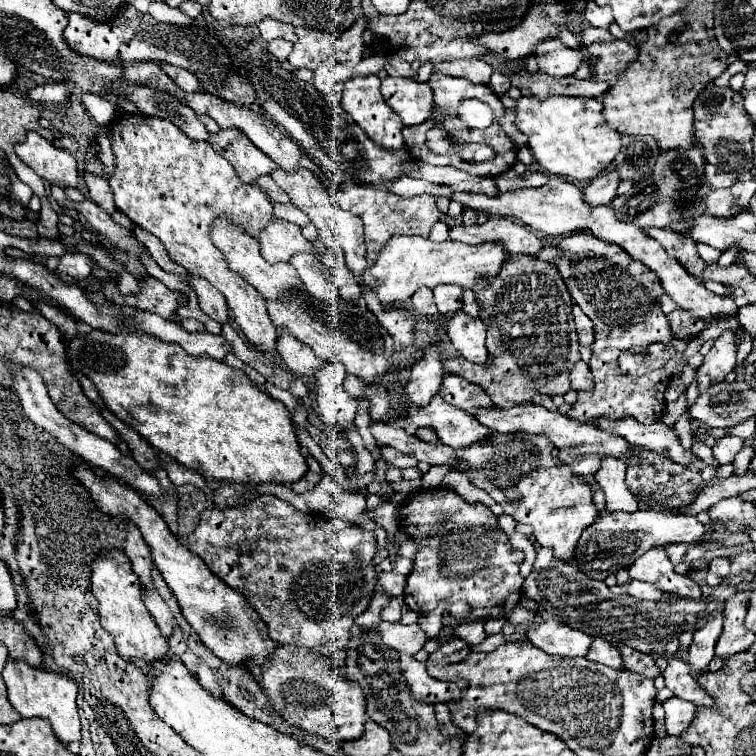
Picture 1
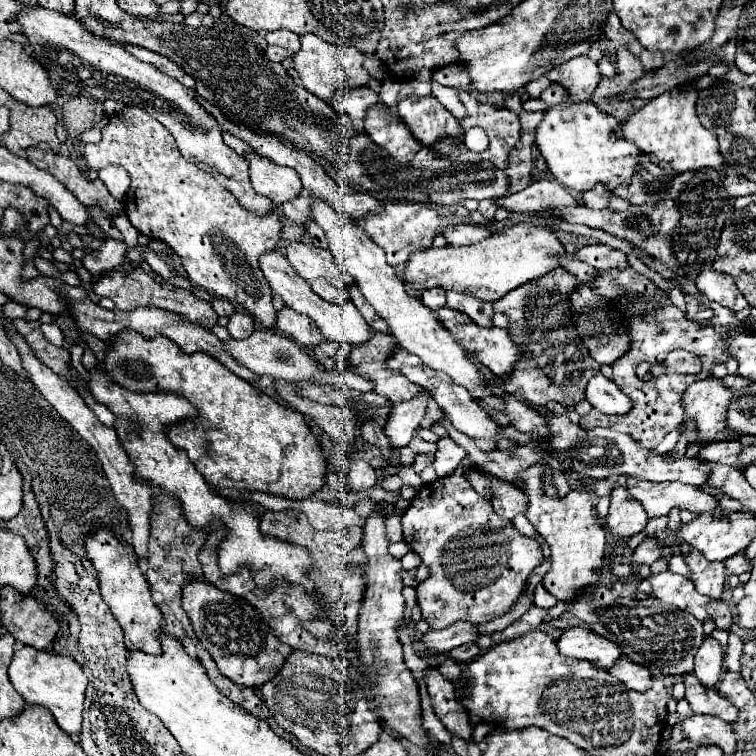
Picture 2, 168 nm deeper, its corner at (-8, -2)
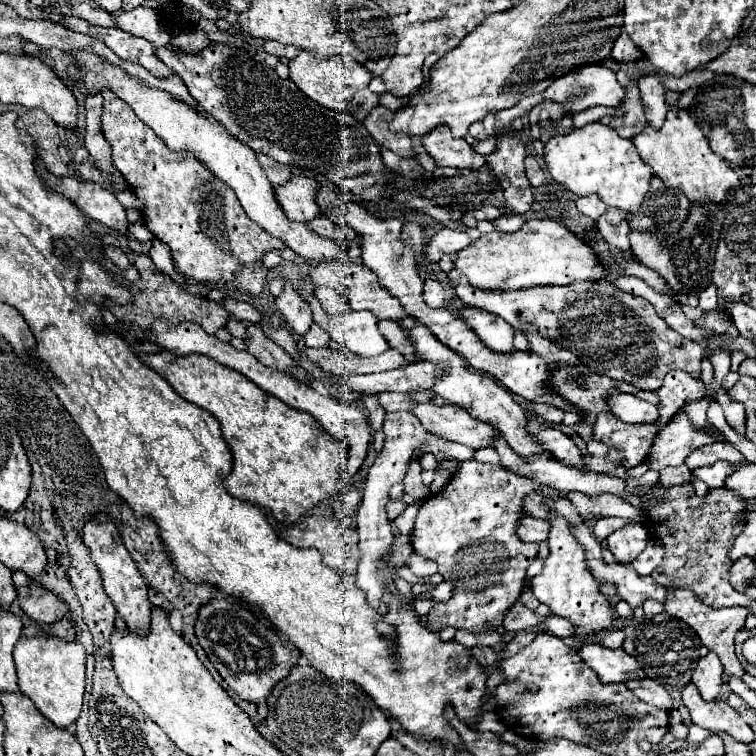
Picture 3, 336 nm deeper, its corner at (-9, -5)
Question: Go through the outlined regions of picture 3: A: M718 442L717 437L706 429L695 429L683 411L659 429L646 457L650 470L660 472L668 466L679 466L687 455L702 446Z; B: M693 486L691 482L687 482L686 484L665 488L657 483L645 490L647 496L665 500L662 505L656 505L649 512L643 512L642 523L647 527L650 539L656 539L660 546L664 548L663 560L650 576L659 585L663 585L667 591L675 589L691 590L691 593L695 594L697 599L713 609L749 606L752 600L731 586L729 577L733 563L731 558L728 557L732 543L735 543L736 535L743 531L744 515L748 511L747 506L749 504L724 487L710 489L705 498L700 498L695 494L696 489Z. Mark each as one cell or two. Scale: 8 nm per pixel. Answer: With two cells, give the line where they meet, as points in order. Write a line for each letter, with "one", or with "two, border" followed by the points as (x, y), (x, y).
A: one
B: one

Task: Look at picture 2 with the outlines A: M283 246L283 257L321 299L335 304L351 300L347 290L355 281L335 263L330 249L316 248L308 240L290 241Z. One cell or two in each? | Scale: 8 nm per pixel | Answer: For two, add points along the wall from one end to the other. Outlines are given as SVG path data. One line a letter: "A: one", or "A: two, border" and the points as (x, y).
A: two, border (307, 281), (322, 276), (327, 278), (336, 287), (346, 290)

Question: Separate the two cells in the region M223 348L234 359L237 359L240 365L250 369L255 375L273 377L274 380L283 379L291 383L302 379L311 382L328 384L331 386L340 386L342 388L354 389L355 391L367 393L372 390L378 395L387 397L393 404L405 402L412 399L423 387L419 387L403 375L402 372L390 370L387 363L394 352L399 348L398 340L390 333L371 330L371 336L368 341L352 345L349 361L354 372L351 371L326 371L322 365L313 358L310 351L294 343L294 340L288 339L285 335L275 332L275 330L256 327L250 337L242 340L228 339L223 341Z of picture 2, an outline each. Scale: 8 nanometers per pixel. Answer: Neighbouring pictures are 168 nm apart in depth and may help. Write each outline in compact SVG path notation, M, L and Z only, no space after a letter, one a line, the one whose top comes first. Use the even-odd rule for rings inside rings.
M256 327L250 337L242 340L228 339L223 341L223 348L234 359L237 359L240 365L250 369L255 375L273 377L274 380L283 379L291 383L302 379L311 382L328 384L331 386L340 386L342 388L354 389L355 391L367 393L374 390L372 382L363 379L362 376L351 371L326 371L322 365L313 358L310 351L294 343L294 340L288 339L285 335L275 332L275 330Z
M371 330L370 339L364 343L359 343L359 345L352 345L349 353L349 361L351 366L354 367L356 374L372 382L376 394L387 397L393 404L412 399L418 392L422 391L423 388L410 382L402 372L390 370L387 367L389 359L394 356L394 352L397 348L399 348L398 340L395 339L394 335Z

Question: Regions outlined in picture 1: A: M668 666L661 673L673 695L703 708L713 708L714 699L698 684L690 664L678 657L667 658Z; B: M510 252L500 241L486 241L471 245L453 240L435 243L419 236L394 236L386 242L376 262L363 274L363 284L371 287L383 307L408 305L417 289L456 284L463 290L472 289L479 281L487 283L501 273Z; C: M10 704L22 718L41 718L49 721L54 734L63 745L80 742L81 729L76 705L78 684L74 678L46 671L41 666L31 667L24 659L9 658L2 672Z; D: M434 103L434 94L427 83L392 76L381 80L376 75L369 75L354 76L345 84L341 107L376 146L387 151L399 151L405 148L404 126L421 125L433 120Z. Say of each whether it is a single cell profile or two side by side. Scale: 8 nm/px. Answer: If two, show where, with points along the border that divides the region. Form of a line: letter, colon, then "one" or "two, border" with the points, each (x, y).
A: one
B: one
C: one
D: two, border (381, 80), (380, 92), (382, 99), (401, 119), (404, 125)

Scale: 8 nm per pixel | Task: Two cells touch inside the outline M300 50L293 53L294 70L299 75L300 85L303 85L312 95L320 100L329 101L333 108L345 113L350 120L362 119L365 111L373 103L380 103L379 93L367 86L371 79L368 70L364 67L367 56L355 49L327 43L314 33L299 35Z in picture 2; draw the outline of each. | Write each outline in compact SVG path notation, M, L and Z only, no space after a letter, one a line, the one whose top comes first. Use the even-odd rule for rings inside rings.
M314 33L299 35L300 50L293 53L294 70L299 75L300 85L303 85L312 95L320 100L333 102L334 94L339 90L352 87L367 86L371 79L368 70L364 67L367 56L355 49L327 43Z
M368 86L352 87L339 90L334 94L332 106L341 113L345 113L350 120L362 119L365 111L373 103L380 103L381 98Z

